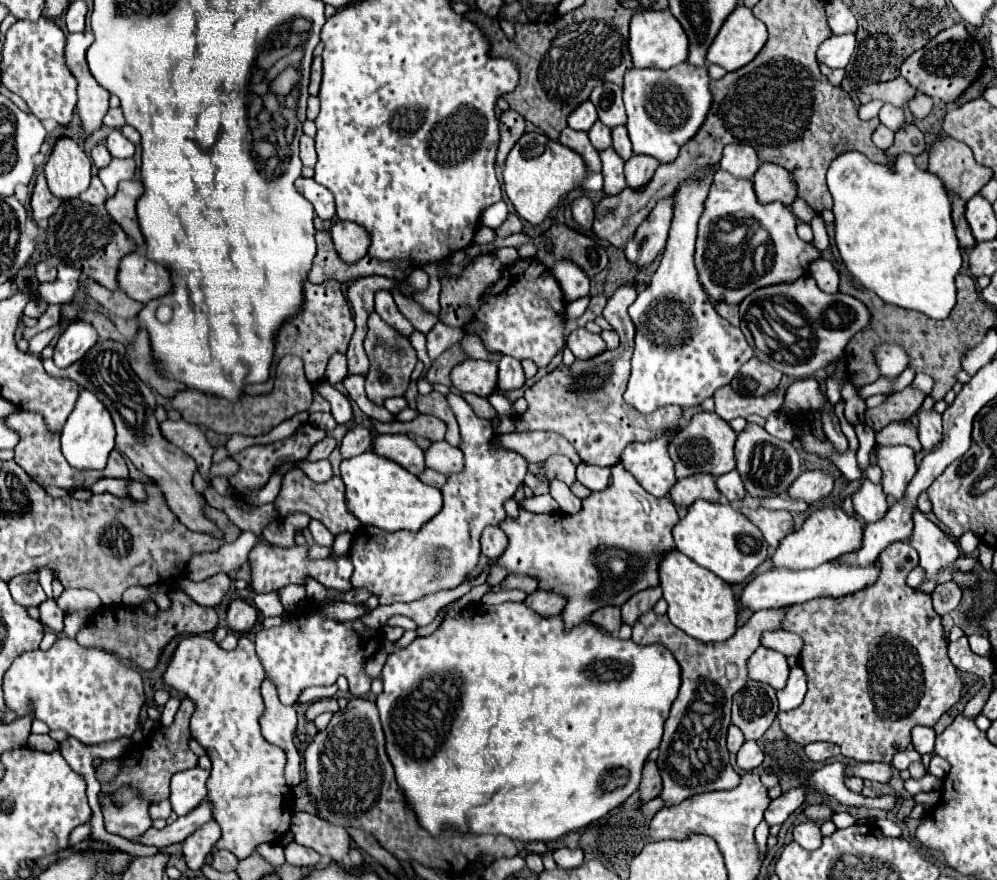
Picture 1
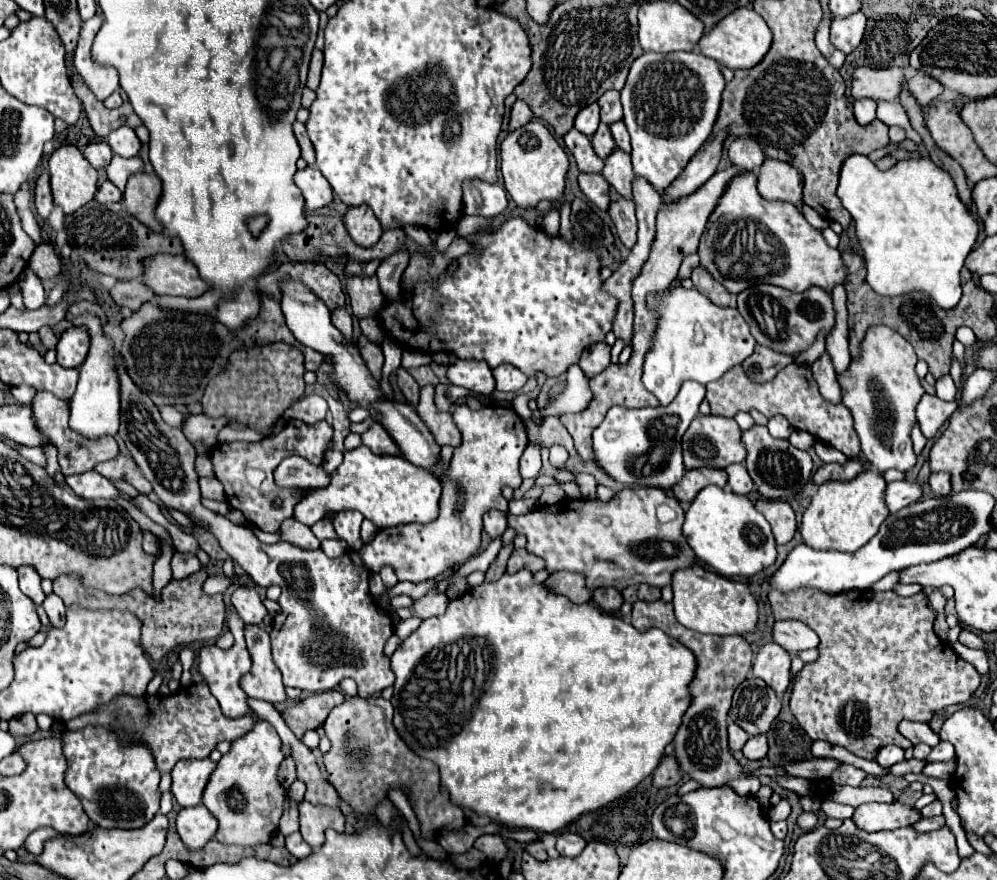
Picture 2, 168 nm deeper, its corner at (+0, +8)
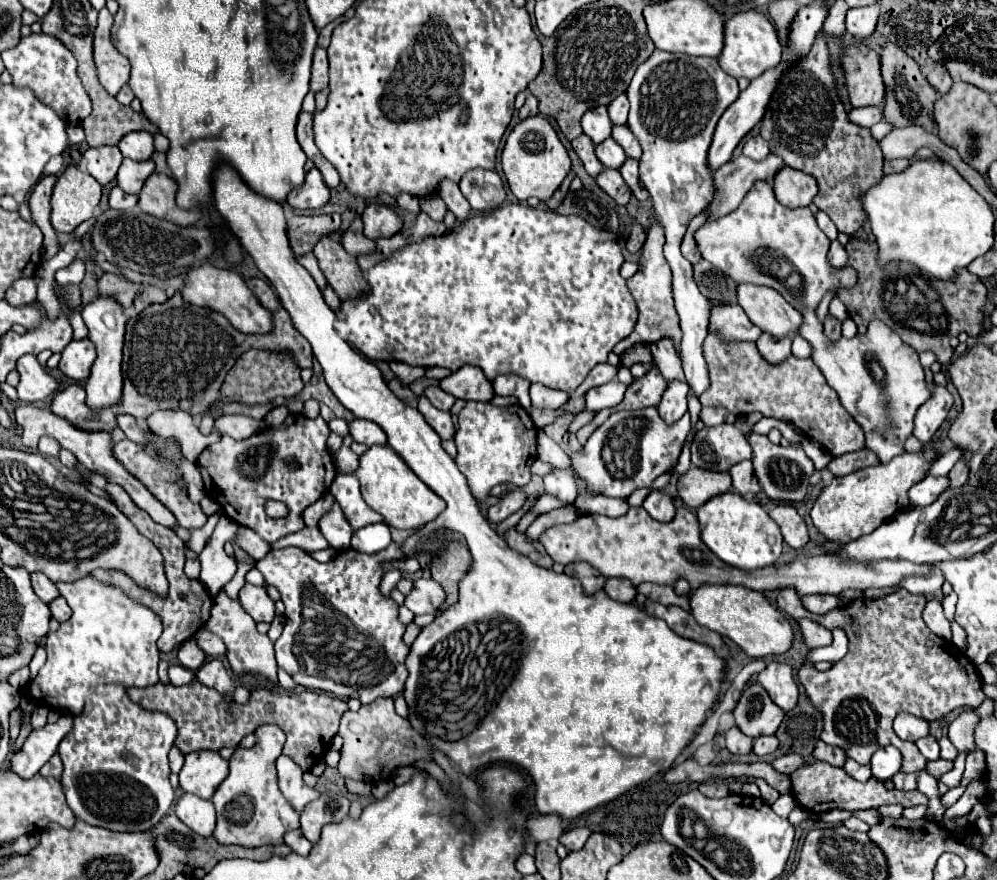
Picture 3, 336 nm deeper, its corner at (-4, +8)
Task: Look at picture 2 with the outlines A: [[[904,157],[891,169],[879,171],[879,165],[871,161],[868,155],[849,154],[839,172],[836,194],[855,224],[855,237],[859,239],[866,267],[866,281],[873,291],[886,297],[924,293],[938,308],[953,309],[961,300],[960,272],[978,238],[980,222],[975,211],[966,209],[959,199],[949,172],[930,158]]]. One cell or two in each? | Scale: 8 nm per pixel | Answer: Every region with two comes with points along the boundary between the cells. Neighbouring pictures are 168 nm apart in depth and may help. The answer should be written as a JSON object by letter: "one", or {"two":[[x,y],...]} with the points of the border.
{"A":"one"}

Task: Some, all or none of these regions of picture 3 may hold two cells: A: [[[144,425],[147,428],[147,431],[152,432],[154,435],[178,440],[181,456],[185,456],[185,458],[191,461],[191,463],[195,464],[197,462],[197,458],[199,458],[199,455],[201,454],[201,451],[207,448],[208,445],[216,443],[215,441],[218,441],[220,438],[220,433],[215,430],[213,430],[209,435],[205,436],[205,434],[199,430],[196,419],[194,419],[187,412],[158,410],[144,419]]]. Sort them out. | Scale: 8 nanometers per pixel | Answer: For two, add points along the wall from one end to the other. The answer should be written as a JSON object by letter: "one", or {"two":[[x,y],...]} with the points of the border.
{"A":"one"}

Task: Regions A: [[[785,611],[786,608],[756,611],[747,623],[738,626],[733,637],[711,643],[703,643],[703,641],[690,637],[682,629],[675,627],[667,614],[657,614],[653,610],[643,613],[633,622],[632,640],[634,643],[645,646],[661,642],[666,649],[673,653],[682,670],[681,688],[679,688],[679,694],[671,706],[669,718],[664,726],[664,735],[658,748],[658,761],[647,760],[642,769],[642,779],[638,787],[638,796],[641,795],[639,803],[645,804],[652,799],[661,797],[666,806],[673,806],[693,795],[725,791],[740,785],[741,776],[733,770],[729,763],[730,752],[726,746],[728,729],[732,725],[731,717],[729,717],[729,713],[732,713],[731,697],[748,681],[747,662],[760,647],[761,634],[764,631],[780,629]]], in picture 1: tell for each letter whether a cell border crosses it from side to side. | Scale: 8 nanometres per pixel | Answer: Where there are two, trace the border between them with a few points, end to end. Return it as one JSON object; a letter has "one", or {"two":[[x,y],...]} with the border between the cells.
{"A":{"two":[[656,762],[656,767],[661,777],[660,796]]}}

